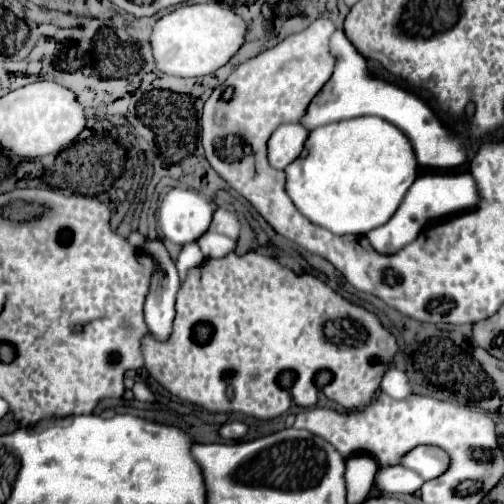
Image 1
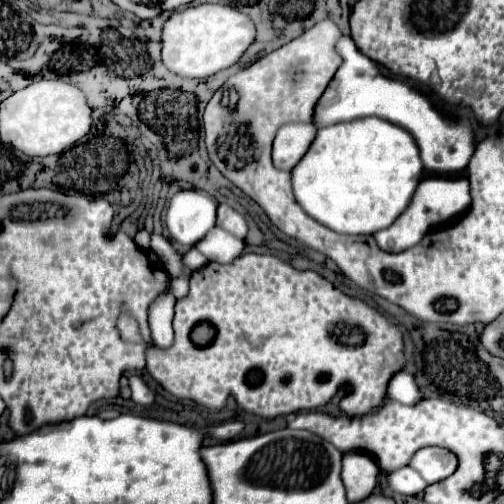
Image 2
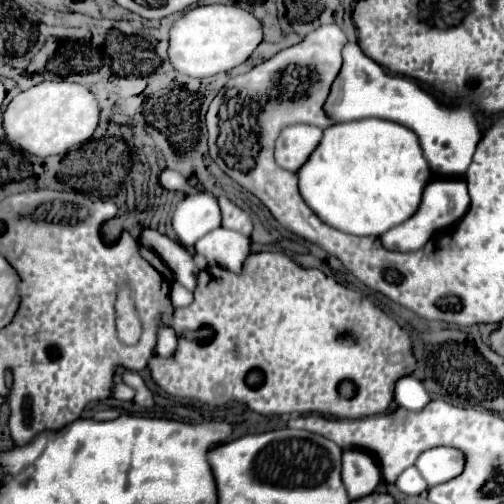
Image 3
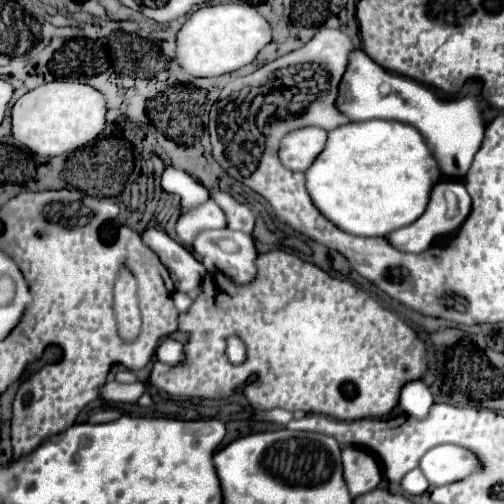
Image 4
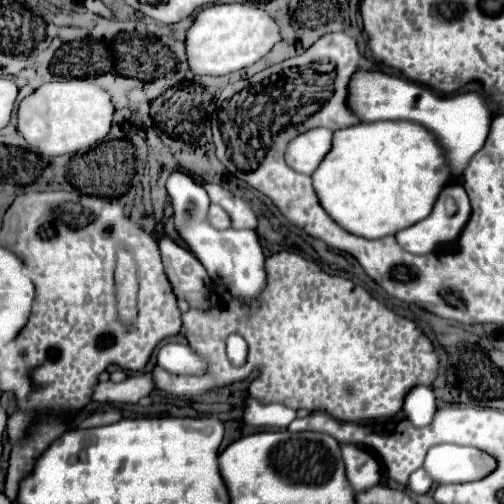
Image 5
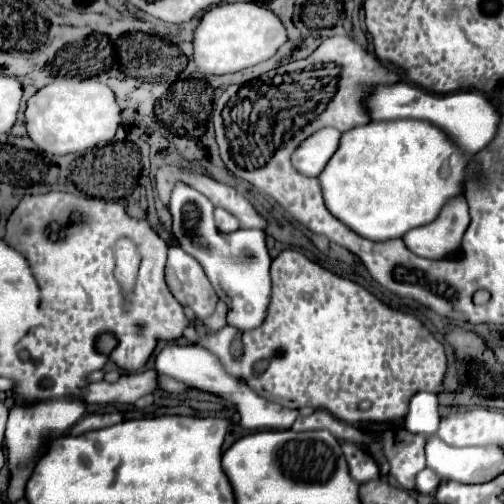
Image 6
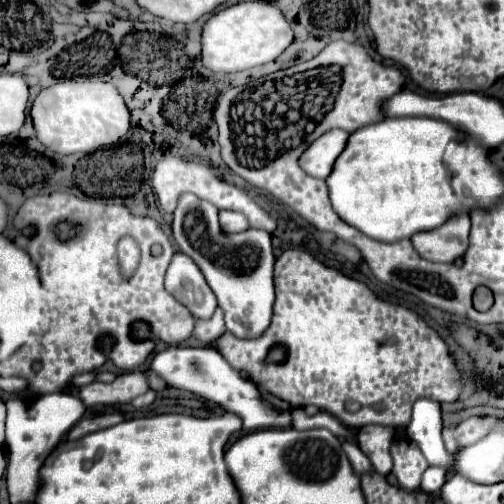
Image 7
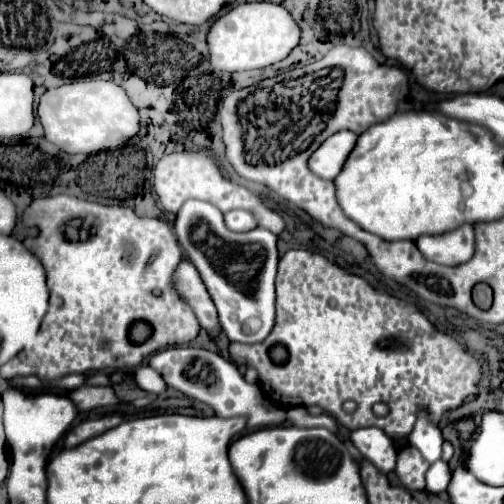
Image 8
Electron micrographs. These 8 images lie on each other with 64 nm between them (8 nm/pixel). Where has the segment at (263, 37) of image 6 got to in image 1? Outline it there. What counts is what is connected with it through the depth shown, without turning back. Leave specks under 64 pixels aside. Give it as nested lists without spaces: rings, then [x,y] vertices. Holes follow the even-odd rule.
[[[182,4],[164,18],[160,18],[152,32],[152,48],[158,68],[164,74],[192,78],[216,72],[220,66],[228,64],[230,58],[244,44],[248,26],[230,8],[222,4]]]

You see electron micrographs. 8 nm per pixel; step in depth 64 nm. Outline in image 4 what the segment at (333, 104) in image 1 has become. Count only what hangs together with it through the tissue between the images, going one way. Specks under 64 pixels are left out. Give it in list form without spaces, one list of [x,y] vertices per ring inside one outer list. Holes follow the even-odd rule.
[[[354,50],[350,56],[348,72],[340,82],[340,96],[336,104],[338,110],[354,122],[378,118],[378,120],[398,120],[404,124],[412,124],[424,134],[430,150],[434,152],[438,166],[444,170],[448,178],[466,176],[474,160],[474,154],[480,150],[480,144],[484,140],[484,120],[476,98],[466,96],[456,100],[442,100],[428,86],[386,72],[362,50]]]

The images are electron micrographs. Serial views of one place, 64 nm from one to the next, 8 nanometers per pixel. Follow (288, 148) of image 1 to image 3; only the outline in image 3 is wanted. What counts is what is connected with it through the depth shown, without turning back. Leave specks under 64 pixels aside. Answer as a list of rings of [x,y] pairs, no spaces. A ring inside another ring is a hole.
[[[296,124],[284,128],[284,132],[278,136],[276,142],[276,162],[278,166],[298,172],[308,156],[314,152],[316,144],[322,140],[322,128],[308,126],[308,124]]]

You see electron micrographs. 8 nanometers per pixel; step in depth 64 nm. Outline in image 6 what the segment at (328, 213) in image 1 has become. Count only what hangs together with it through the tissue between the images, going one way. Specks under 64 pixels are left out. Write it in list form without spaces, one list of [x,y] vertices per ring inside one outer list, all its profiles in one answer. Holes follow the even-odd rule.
[[[390,120],[370,122],[346,132],[340,148],[318,176],[328,210],[360,236],[368,240],[402,238],[408,230],[430,224],[450,198],[466,194],[470,154],[462,152],[442,128],[420,120]]]

